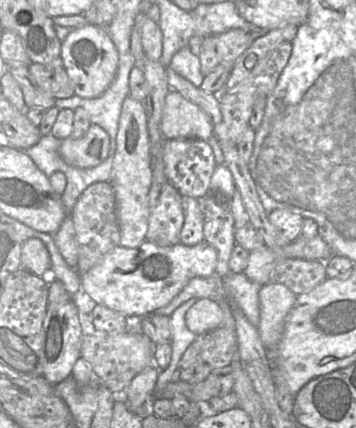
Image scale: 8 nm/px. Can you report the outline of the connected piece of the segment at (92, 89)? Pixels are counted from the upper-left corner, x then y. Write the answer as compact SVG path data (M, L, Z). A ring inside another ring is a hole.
M92 24L71 29L62 40L59 57L63 61L75 95L83 98L100 96L114 80L119 62L118 51L106 28Z

